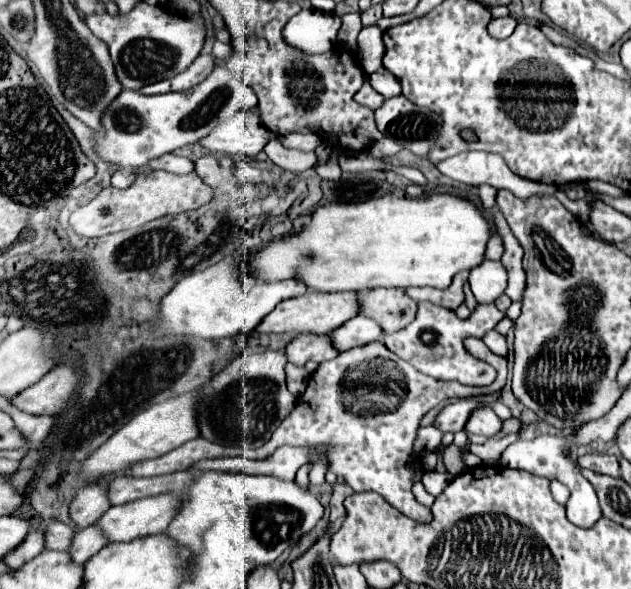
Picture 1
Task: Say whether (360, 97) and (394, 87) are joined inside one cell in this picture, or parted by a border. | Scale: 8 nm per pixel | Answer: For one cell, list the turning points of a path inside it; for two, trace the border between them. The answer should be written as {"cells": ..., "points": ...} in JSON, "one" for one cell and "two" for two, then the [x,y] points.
{"cells":"two","points":[[366,80],[370,83],[370,86],[374,88],[376,92],[379,92],[385,98],[385,100]]}

